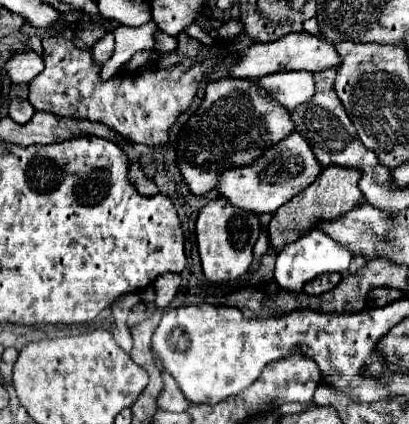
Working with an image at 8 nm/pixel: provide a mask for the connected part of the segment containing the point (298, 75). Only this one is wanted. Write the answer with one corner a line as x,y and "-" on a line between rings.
308,71
274,73
258,79
256,83
286,109
294,109
296,105
310,101
314,95
314,77

